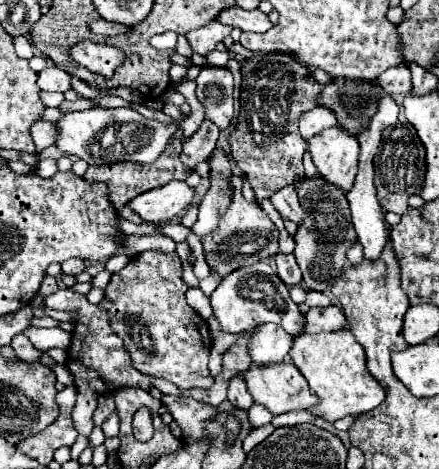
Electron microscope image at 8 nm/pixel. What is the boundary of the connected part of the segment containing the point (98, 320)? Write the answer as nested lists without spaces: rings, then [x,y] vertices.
[[[60,289],[54,295],[44,299],[44,305],[48,309],[58,309],[58,311],[76,311],[79,313],[73,323],[74,330],[72,341],[68,353],[68,367],[76,377],[76,387],[78,387],[78,403],[72,411],[72,419],[74,419],[74,427],[78,429],[78,433],[82,437],[88,437],[94,429],[94,421],[92,421],[92,413],[96,409],[96,399],[102,393],[112,393],[120,387],[142,387],[142,389],[150,389],[150,381],[146,375],[142,375],[140,371],[136,371],[132,367],[132,361],[124,349],[122,339],[118,339],[116,333],[112,333],[110,325],[108,325],[108,315],[106,311],[102,311],[98,305],[93,305],[86,301],[84,295],[74,293],[72,289]]]

